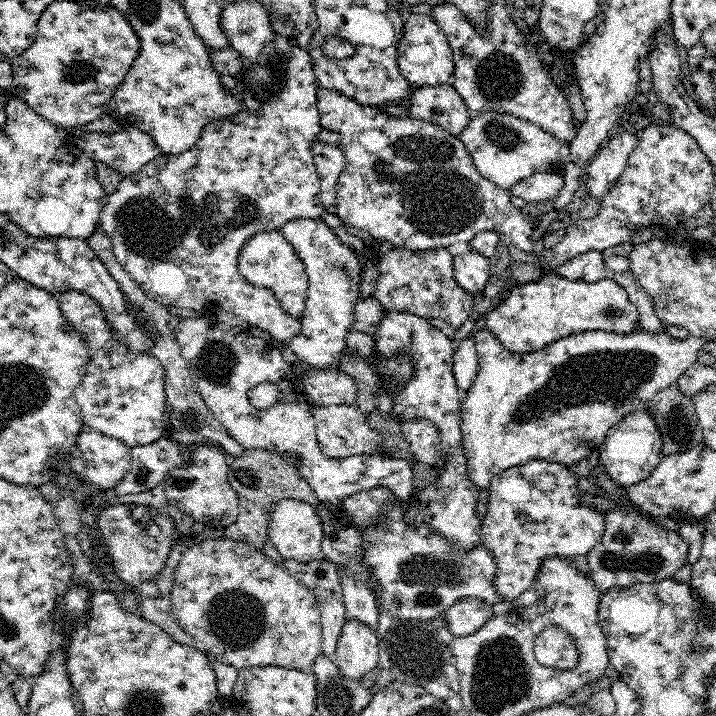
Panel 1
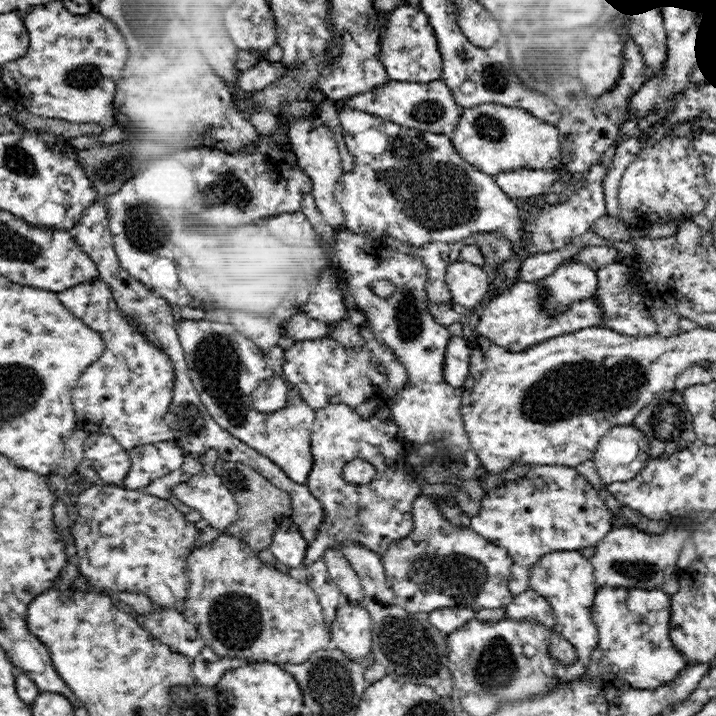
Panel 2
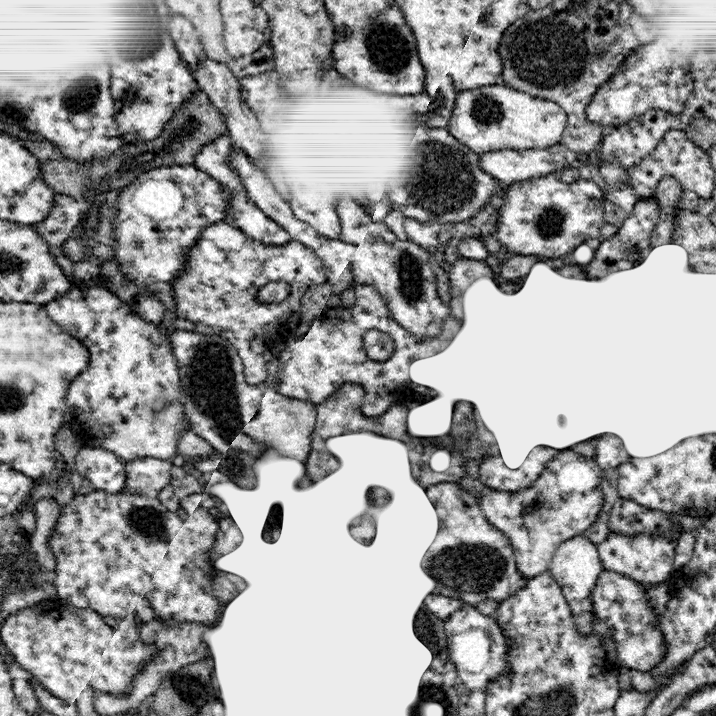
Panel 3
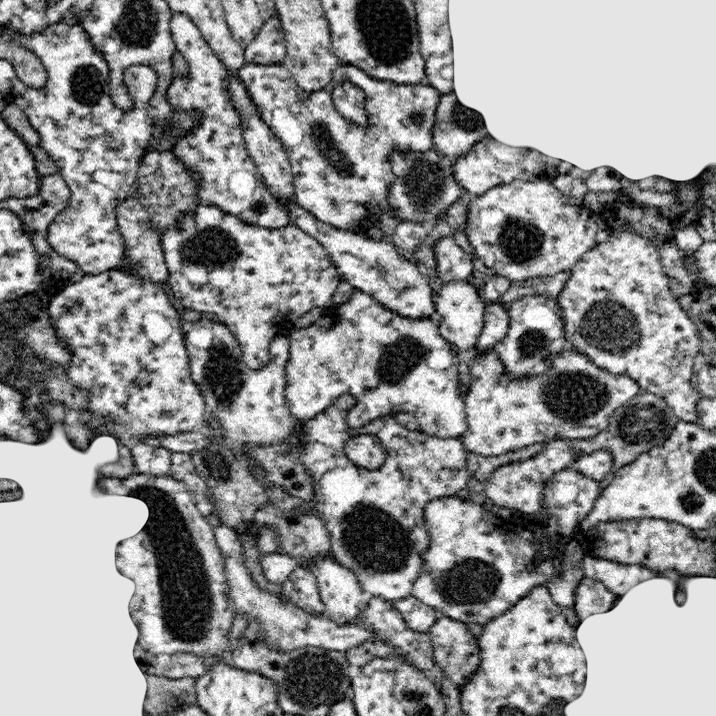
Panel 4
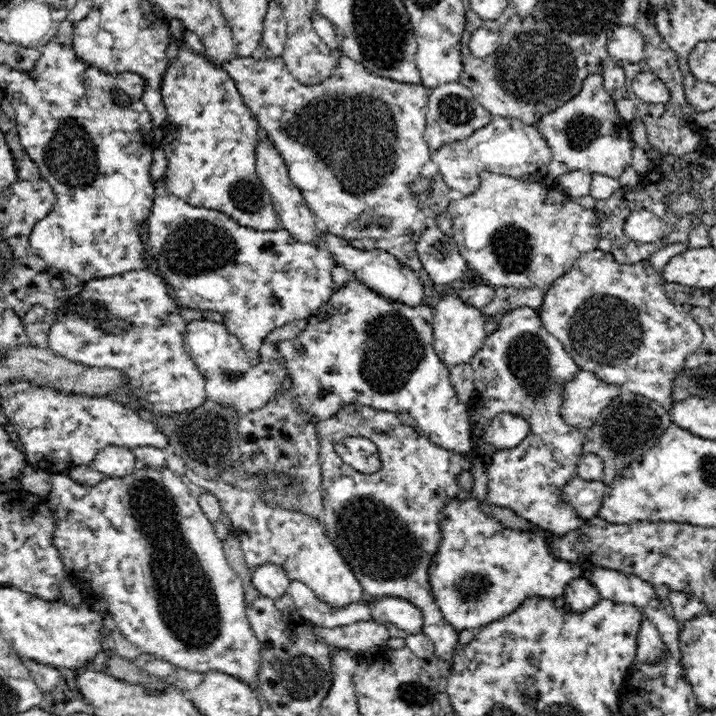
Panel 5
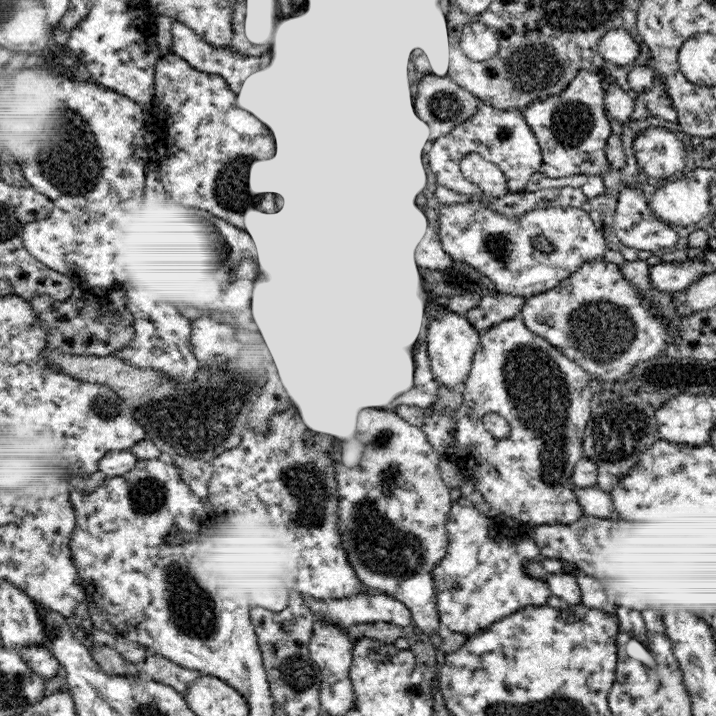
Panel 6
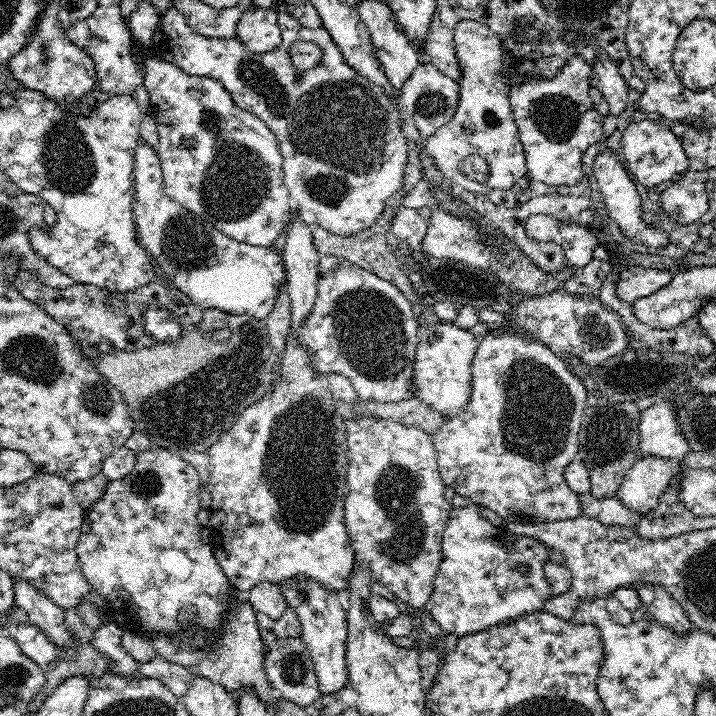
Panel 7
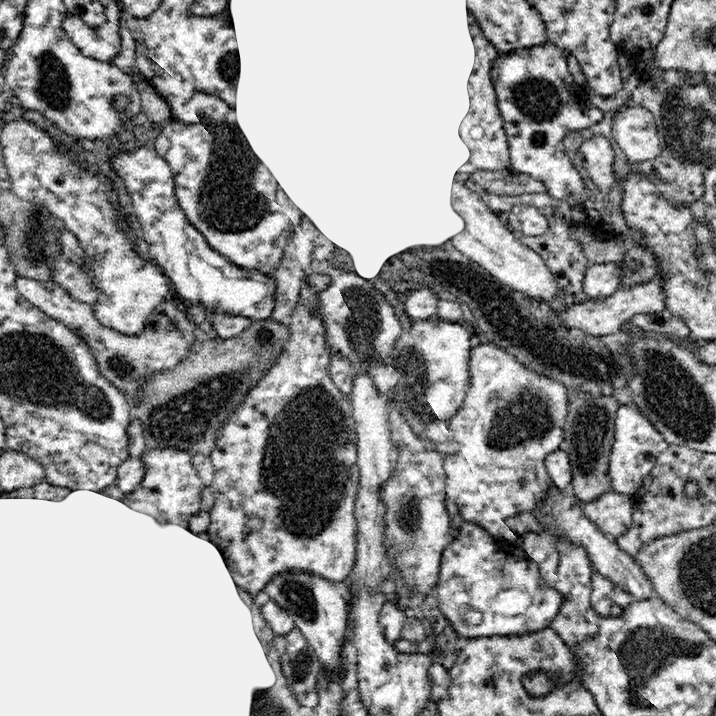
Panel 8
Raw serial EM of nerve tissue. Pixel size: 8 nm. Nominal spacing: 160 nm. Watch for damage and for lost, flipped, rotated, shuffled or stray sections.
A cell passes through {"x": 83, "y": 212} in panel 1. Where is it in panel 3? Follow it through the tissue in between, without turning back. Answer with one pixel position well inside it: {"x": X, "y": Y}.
{"x": 16, "y": 191}

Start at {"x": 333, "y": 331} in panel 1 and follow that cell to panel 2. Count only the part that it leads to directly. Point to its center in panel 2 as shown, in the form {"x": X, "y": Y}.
{"x": 326, "y": 304}

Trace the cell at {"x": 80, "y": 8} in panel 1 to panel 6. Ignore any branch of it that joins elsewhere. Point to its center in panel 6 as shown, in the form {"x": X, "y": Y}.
{"x": 84, "y": 146}

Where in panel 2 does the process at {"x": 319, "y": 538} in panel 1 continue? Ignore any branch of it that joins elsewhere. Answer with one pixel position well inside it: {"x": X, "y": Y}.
{"x": 288, "y": 545}

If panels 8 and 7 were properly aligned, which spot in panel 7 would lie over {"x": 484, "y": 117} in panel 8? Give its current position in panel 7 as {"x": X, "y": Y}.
{"x": 492, "y": 127}

